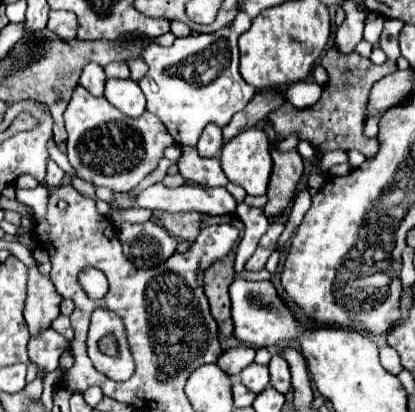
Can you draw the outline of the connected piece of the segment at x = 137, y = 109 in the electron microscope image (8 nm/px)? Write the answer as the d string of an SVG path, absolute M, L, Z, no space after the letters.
M109 78L107 80L107 100L119 108L127 116L141 116L145 112L145 96L139 88L137 82L133 80L119 80L119 78Z

